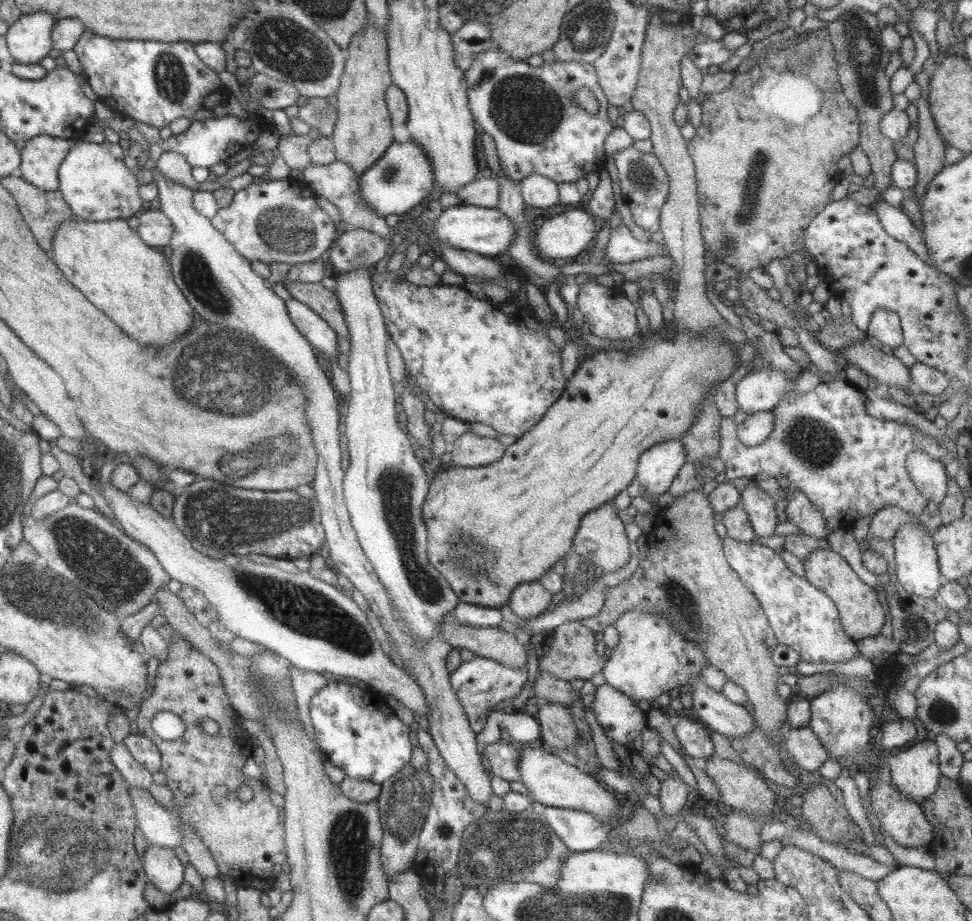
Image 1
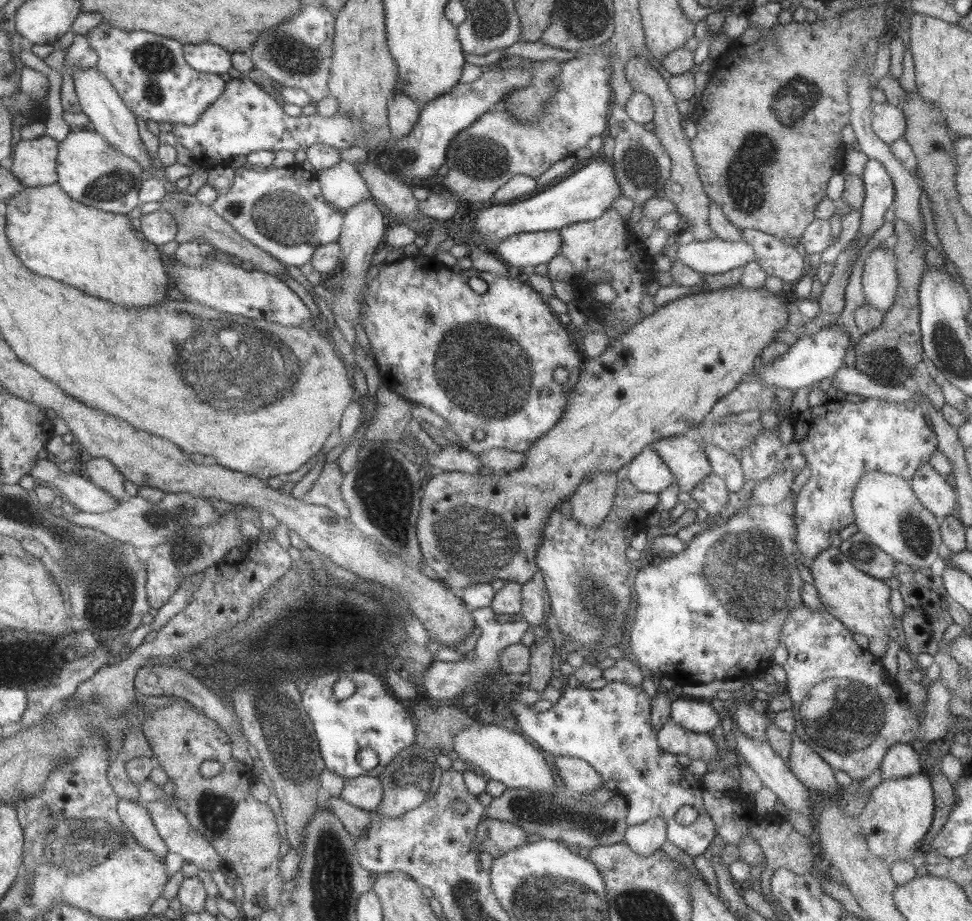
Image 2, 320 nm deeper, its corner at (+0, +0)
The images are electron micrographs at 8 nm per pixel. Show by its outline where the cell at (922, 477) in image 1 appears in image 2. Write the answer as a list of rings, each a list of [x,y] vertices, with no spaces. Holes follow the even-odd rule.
[[[929,463],[920,464],[909,481],[919,502],[938,520],[953,512],[956,502],[954,485],[947,483]]]

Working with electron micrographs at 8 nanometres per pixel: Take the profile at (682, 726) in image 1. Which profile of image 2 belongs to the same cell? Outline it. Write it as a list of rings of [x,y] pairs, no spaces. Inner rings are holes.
[[[680,696],[671,701],[670,720],[685,731],[703,734],[718,731],[717,713],[707,701]]]

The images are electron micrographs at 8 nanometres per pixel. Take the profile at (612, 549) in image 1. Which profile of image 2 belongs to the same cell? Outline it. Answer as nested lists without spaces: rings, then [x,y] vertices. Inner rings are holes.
[[[607,471],[584,478],[567,498],[572,515],[585,528],[597,528],[613,504],[618,480],[615,472]]]

